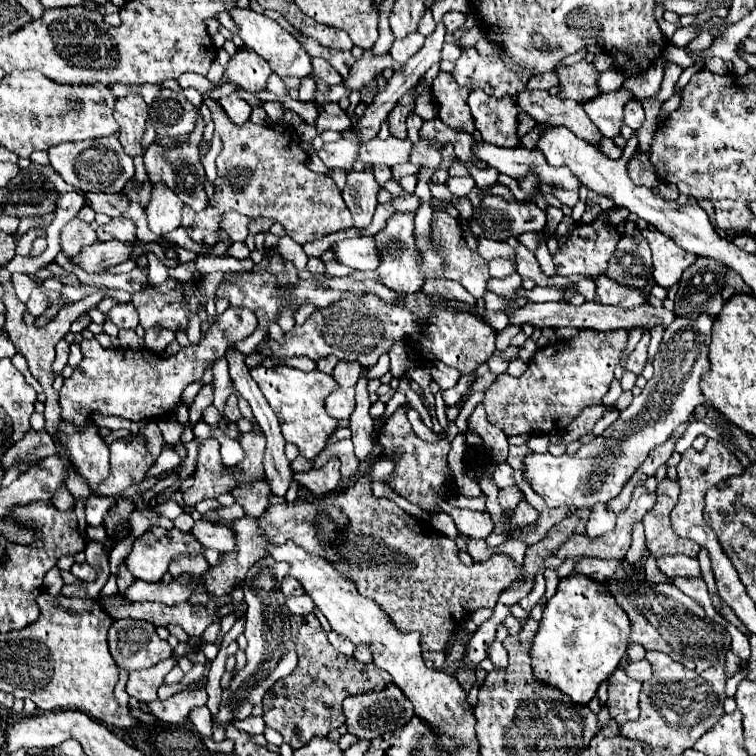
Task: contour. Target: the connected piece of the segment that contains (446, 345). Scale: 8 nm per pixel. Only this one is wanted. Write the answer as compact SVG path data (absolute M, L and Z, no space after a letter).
M344 293L340 301L316 309L304 325L294 325L288 333L284 333L284 339L278 343L270 337L266 337L266 347L260 349L258 353L262 357L294 357L294 355L306 355L314 361L324 359L326 355L336 355L338 359L346 361L358 361L360 365L374 365L376 357L382 353L388 353L394 343L398 341L410 341L410 347L416 347L418 353L422 353L428 361L442 361L450 367L456 367L460 373L472 373L476 371L478 365L486 363L490 355L494 353L494 337L496 331L484 323L482 317L468 313L468 311L458 311L452 307L444 307L446 299L432 295L430 303L432 311L426 319L426 323L402 307L402 303L386 303L378 295L366 293Z

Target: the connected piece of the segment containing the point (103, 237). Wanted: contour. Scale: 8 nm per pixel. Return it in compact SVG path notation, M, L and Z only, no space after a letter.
M112 219L108 225L102 225L98 227L98 239L100 241L112 241L112 239L118 239L118 241L134 241L136 239L136 229L134 229L134 223L132 221L126 221L126 219Z

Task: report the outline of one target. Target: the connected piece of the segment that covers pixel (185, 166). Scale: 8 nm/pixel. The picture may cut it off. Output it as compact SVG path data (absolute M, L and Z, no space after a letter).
M184 89L182 91L184 97L196 107L198 111L198 127L194 129L194 133L188 137L188 141L176 145L176 147L162 147L158 143L150 143L150 147L146 149L144 153L144 165L146 165L146 171L148 171L148 179L150 183L166 183L172 191L176 191L176 195L186 203L190 205L196 213L206 209L206 191L204 191L204 179L206 179L206 173L204 173L204 167L200 163L200 149L198 149L198 143L202 139L202 133L204 133L204 119L202 119L202 113L200 113L200 103L202 103L202 95L196 91L196 89Z

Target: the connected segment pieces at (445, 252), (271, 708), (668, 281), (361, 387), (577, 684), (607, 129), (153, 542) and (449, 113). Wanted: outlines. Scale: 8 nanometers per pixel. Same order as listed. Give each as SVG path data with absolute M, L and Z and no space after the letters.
M436 211L436 249L446 261L442 277L458 281L474 297L482 299L490 281L488 263L466 247L456 219L444 211Z
M292 615L290 633L298 647L298 665L288 675L278 679L266 693L264 721L268 727L280 731L292 749L300 749L314 737L326 737L330 729L342 727L342 701L346 697L382 691L392 685L390 673L374 663L356 665L354 657L338 653L326 639L316 615Z
M644 229L642 237L648 241L652 249L652 259L654 259L654 281L660 287L672 287L674 283L680 281L682 273L696 261L698 255L680 249L674 239L666 237L660 231L650 231Z
M366 369L362 371L362 377L356 385L356 411L350 417L350 429L352 429L352 443L354 443L354 455L360 463L368 461L368 457L374 451L372 443L372 429L374 421L370 417L370 399L368 399L368 389L366 389Z
M566 577L558 583L556 595L546 603L538 633L534 637L530 657L532 657L532 671L536 681L560 689L564 695L570 697L576 705L588 705L600 683L610 677L610 673L618 667L620 659L628 649L628 635L630 635L630 621L618 605L614 605L614 597L602 589L598 581L590 581L586 577Z
M618 89L612 93L602 93L598 101L590 101L590 105L584 105L584 109L588 117L596 123L596 127L602 131L602 135L614 139L616 135L620 135L620 127L624 121L624 105L632 99L636 99L634 93Z
M150 527L144 535L140 535L134 541L134 547L130 551L130 555L124 559L124 565L128 567L128 571L142 581L160 581L162 575L168 571L168 565L174 557L178 555L202 555L204 547L198 545L198 541L194 541L194 537L190 537L188 533L182 533L178 529L162 529L162 527Z
M438 73L430 89L440 105L440 119L450 127L474 133L474 119L466 103L468 89L460 87L450 73Z

